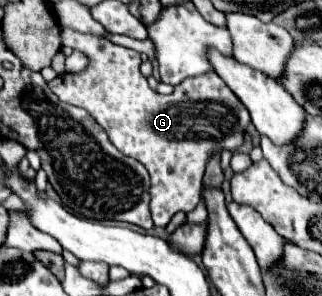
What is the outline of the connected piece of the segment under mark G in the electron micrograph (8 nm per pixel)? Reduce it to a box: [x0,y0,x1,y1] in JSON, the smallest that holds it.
[49,28,251,228]

